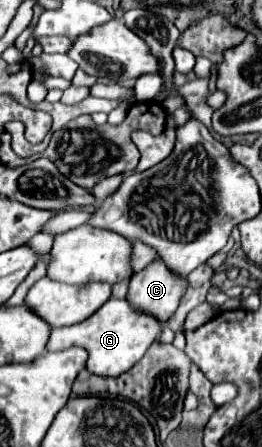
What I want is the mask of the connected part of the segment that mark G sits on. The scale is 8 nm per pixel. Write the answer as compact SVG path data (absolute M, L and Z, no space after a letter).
M108 299L86 321L70 325L70 327L52 329L52 337L48 339L46 351L64 351L68 347L82 347L88 351L86 369L90 373L102 375L102 377L116 377L116 375L132 369L132 365L136 365L136 361L140 361L144 357L146 349L160 335L160 329L162 327L154 317L132 309L126 303L126 299Z

